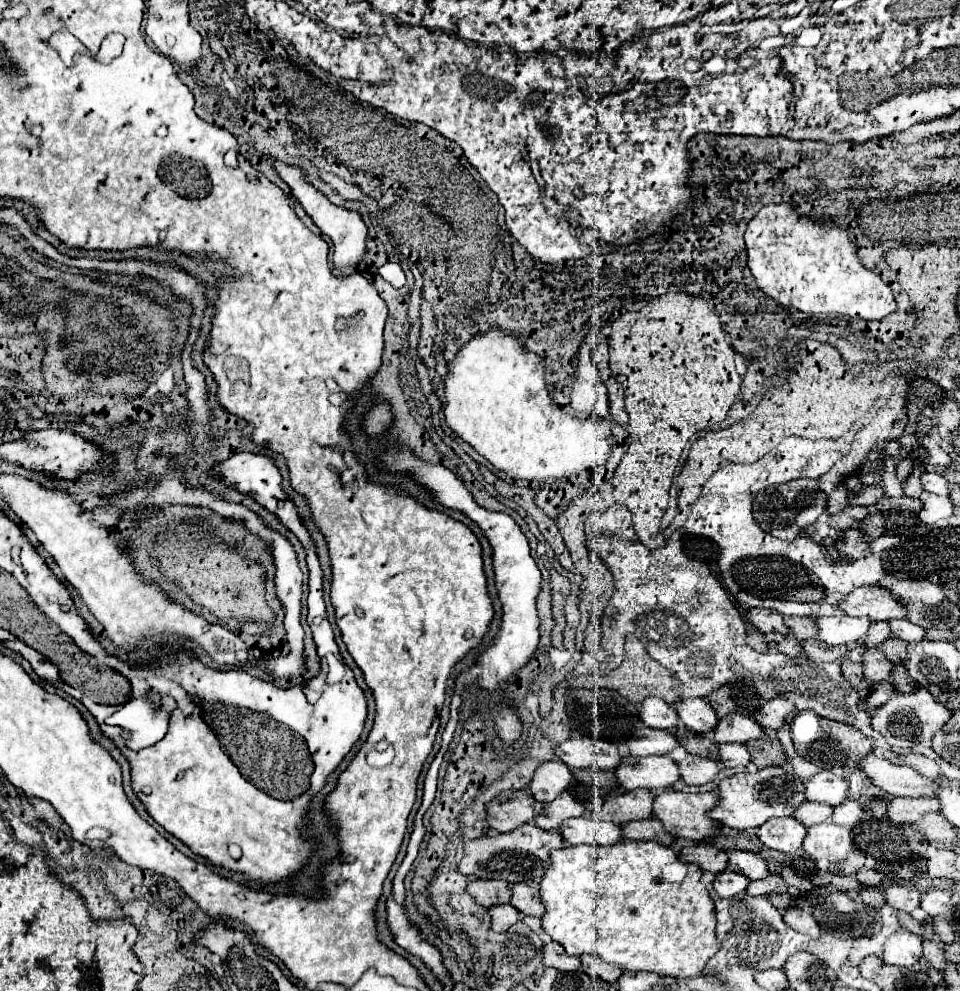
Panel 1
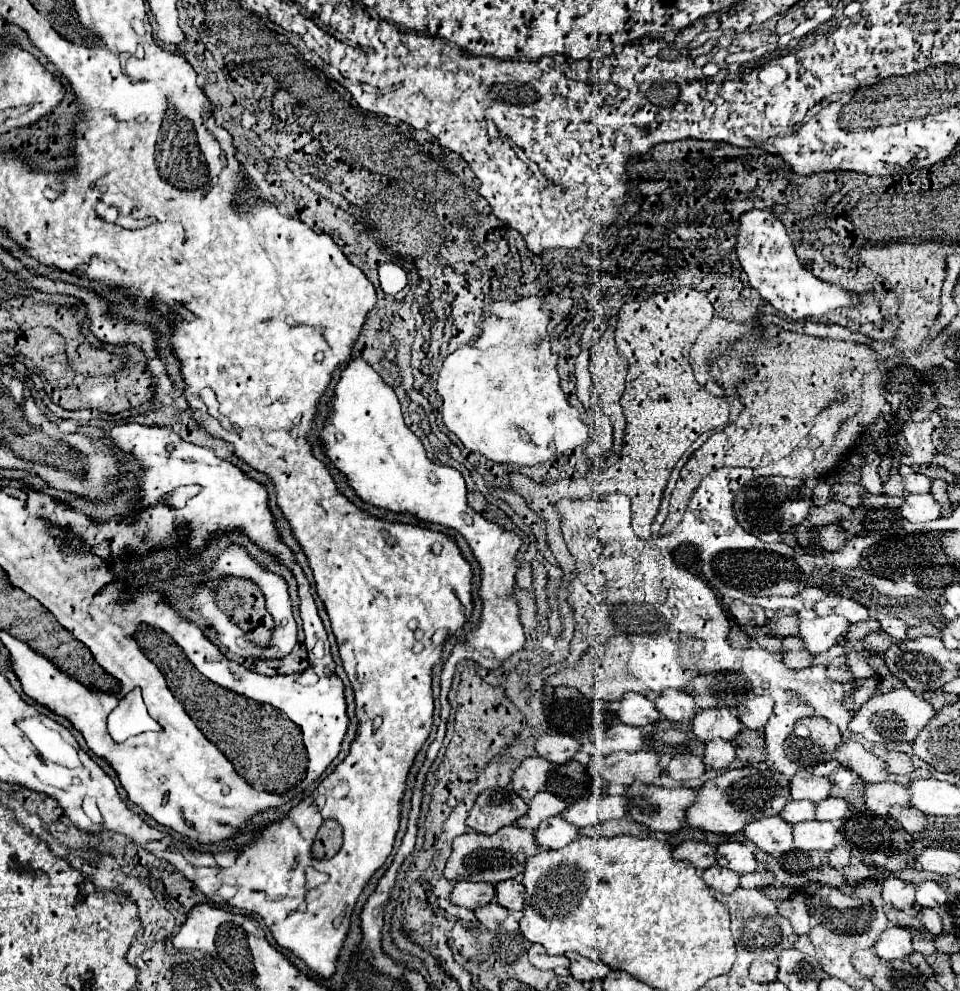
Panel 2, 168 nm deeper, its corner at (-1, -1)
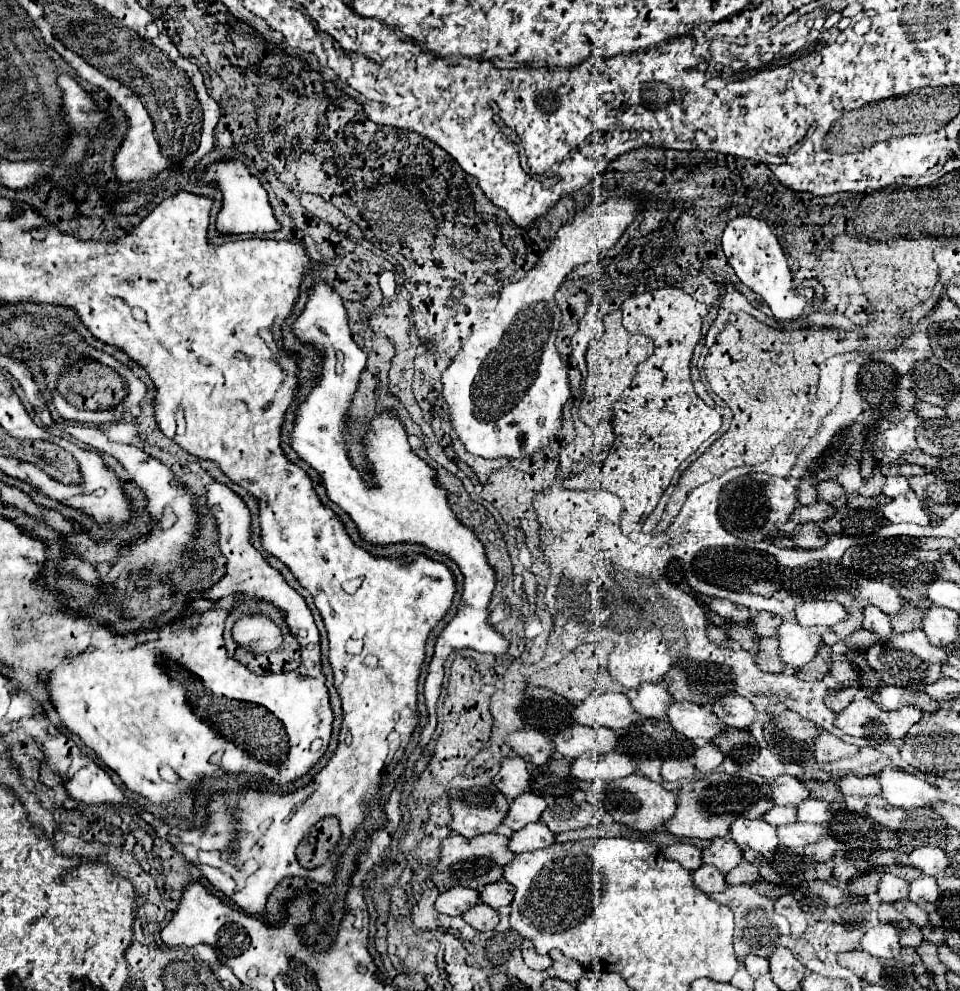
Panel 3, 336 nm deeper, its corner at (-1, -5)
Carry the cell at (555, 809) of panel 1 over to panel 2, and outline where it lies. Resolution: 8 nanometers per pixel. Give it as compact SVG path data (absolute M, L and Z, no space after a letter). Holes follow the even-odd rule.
M551 792L535 794L527 806L529 806L529 810L527 810L525 816L521 816L517 820L517 826L525 828L525 830L531 830L531 832L537 830L541 820L545 820L549 816L559 816L565 810L565 802Z

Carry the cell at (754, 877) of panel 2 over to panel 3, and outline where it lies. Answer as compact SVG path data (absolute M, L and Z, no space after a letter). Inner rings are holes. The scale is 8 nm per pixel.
M743 860L735 870L731 870L727 874L727 882L737 886L737 884L755 884L755 882L761 882L761 874L759 874L759 868L747 860Z

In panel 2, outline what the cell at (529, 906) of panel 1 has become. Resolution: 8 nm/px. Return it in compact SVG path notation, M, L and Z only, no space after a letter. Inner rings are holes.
M505 880L495 884L495 896L497 904L501 904L507 910L521 910L523 908L523 884L517 880Z

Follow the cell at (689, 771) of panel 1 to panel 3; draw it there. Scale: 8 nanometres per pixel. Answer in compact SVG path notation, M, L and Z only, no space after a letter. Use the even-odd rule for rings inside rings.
M665 760L661 768L663 780L691 780L695 776L695 766L689 760Z

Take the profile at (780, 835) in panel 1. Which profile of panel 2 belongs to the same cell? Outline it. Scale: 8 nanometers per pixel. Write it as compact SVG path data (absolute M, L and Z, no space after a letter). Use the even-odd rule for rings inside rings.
M781 816L749 822L749 826L745 826L743 834L757 848L761 848L763 852L773 854L773 856L781 856L783 852L789 852L793 846L791 824L787 824Z

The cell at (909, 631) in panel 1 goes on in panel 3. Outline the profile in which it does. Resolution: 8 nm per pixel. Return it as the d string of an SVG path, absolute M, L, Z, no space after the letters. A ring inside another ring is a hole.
M867 606L863 610L863 628L875 632L881 640L889 638L889 634L893 634L893 628L891 628L891 622L889 622L889 616L885 616L879 608L875 606Z

